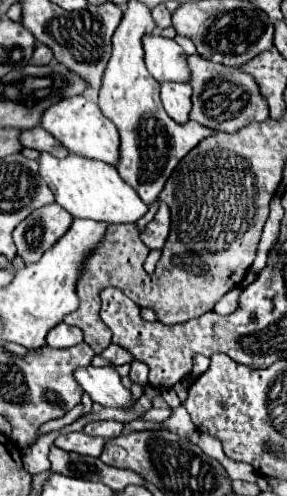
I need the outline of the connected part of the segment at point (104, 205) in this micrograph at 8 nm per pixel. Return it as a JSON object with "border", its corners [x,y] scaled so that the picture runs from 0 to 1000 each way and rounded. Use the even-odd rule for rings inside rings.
{"border":[[[143,308],[136,349],[150,365],[171,373],[171,381],[185,385],[192,405],[254,438],[296,438],[324,446],[415,454],[415,450],[477,450],[512,429],[512,413],[491,405],[470,381],[415,357],[401,337],[359,325],[310,325],[254,308],[240,308],[240,317],[226,321],[199,321],[171,308]]]}

